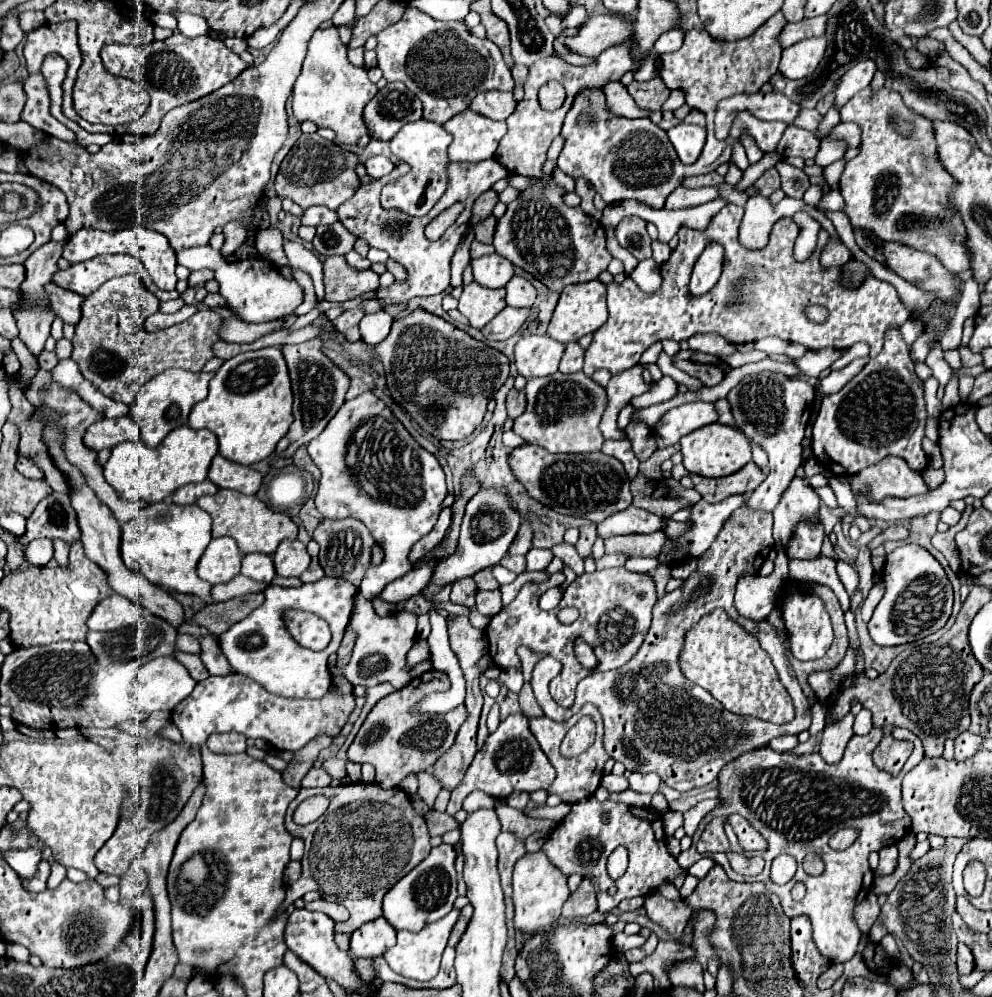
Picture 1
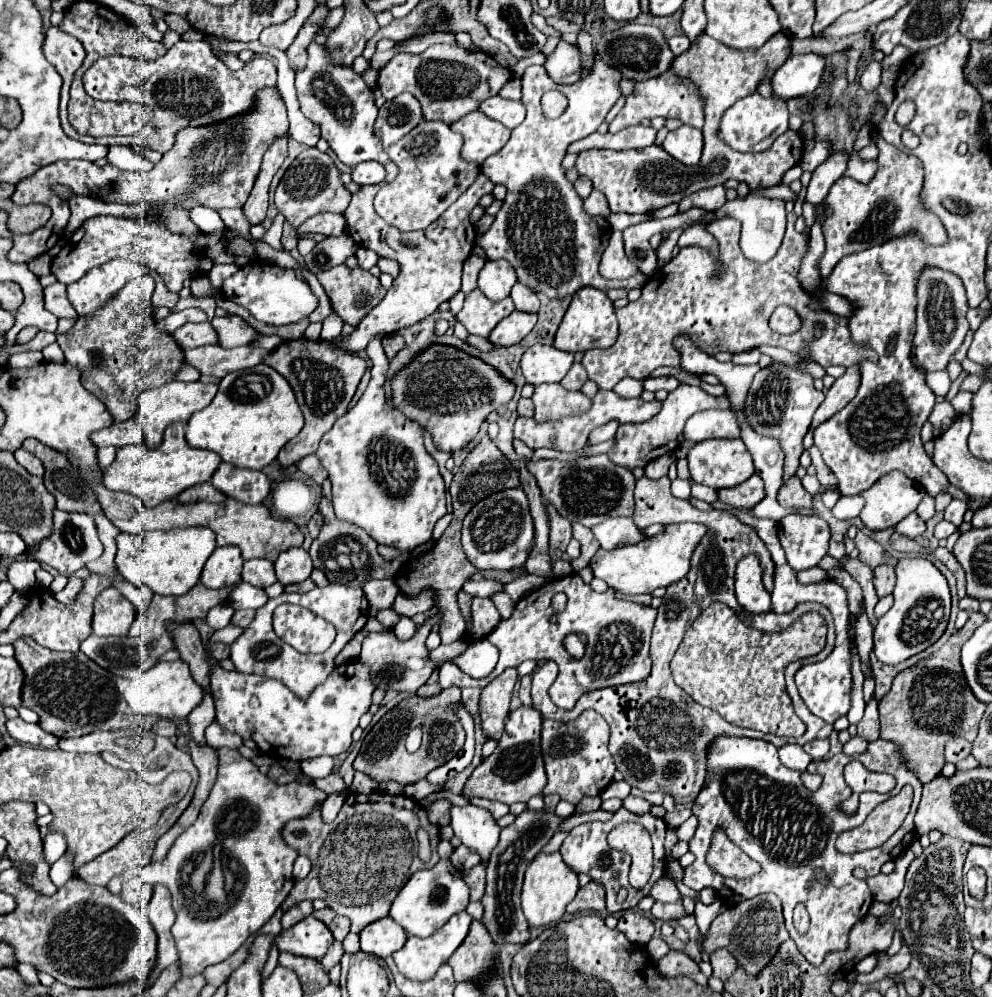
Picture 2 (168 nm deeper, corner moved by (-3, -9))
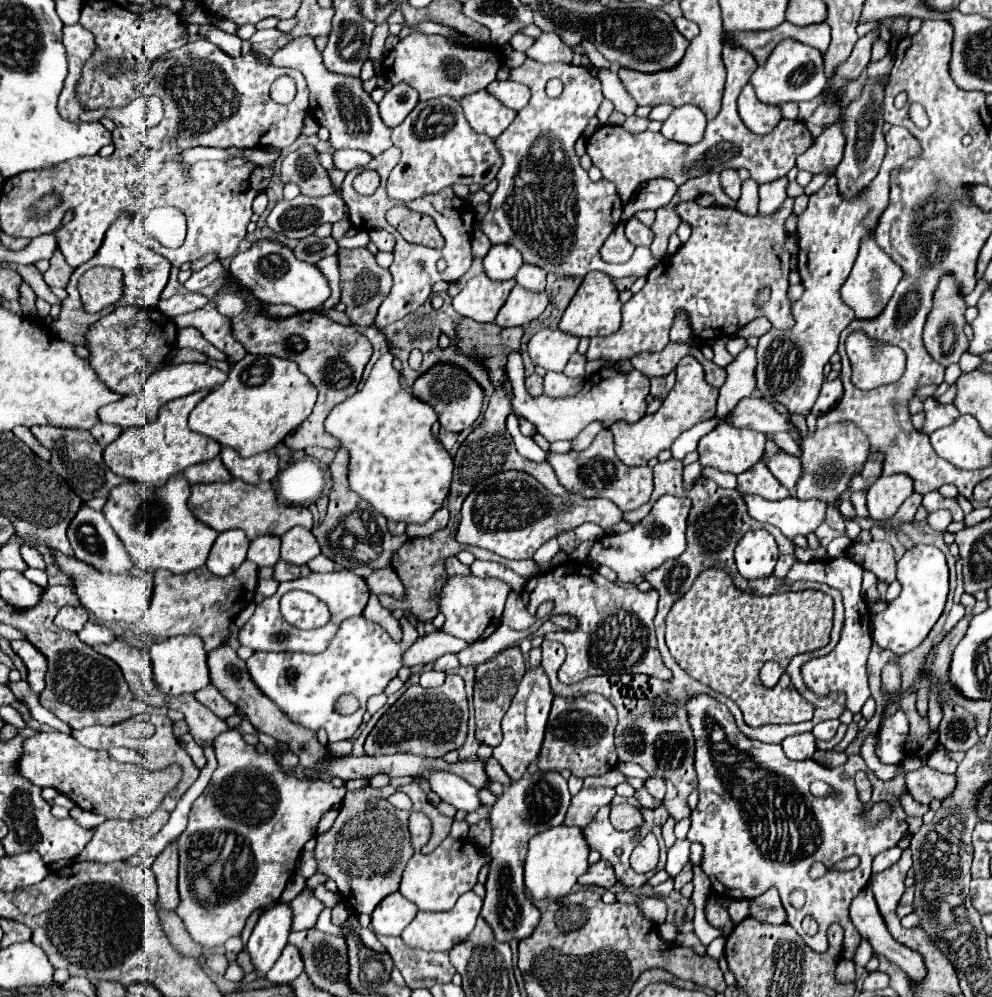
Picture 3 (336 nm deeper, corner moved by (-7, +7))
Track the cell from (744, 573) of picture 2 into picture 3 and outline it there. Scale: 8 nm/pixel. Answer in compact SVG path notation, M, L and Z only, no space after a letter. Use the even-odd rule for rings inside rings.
M767 530L747 532L735 548L735 562L739 574L747 580L771 576L777 558L779 552L775 538Z

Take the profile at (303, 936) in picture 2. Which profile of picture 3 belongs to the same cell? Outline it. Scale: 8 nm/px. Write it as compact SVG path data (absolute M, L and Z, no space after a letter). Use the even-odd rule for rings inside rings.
M303 890L293 902L289 902L293 910L293 924L291 930L309 930L317 924L319 914L323 912L325 904L319 902L311 890Z

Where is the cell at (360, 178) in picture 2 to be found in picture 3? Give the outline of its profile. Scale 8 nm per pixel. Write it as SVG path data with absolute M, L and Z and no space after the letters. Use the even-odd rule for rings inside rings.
M337 150L335 152L335 166L345 172L365 166L367 162L371 162L371 154L367 154L363 150Z

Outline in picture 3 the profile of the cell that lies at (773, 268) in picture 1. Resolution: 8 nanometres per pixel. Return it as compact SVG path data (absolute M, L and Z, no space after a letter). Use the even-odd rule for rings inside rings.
M787 198L783 202L783 206L777 210L777 214L771 218L769 216L743 216L743 214L739 214L739 210L719 208L719 206L701 208L695 202L681 202L677 206L677 212L679 212L681 220L691 224L691 228L693 228L691 238L675 254L663 258L649 272L647 284L637 294L633 294L629 302L623 304L621 328L611 336L591 338L591 344L587 350L587 360L603 360L605 366L613 366L615 362L629 360L641 352L663 350L669 342L669 328L671 328L673 316L679 308L689 314L695 336L705 342L717 340L719 332L725 336L733 336L733 334L737 334L737 330L741 330L745 324L749 324L757 316L769 318L773 328L779 328L779 330L787 330L787 328L795 326L795 318L791 316L793 302L787 296L791 254L785 250L785 242L789 238L789 234L785 230L785 220L793 212L793 198ZM761 286L769 286L773 294L771 294L771 300L767 302L767 306L761 312L757 312L757 308L753 306L753 296L757 294L757 290Z

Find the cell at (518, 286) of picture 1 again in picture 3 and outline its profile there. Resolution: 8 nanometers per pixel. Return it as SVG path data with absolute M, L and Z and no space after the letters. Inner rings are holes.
M523 264L515 276L517 284L531 292L543 292L545 290L545 272L533 264Z

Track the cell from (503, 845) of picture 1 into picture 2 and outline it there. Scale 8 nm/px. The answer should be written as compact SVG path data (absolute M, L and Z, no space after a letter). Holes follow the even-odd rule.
M525 808L515 818L513 824L509 824L507 828L501 830L499 842L487 860L487 888L485 888L485 896L481 898L481 904L485 908L481 922L487 928L489 936L493 938L495 944L499 944L499 946L527 944L531 940L529 924L527 924L527 918L523 916L521 900L519 900L523 874L525 874L525 868L533 862L533 858L551 840L551 836L559 830L561 824L563 824L563 818L557 816L555 812L549 812L547 808L543 808L541 812Z

